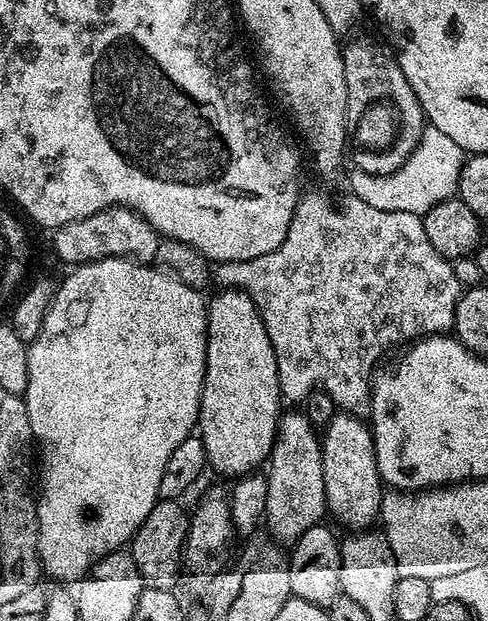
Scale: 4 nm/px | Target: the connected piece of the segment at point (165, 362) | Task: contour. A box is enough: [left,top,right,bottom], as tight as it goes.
[25,259,208,584]

